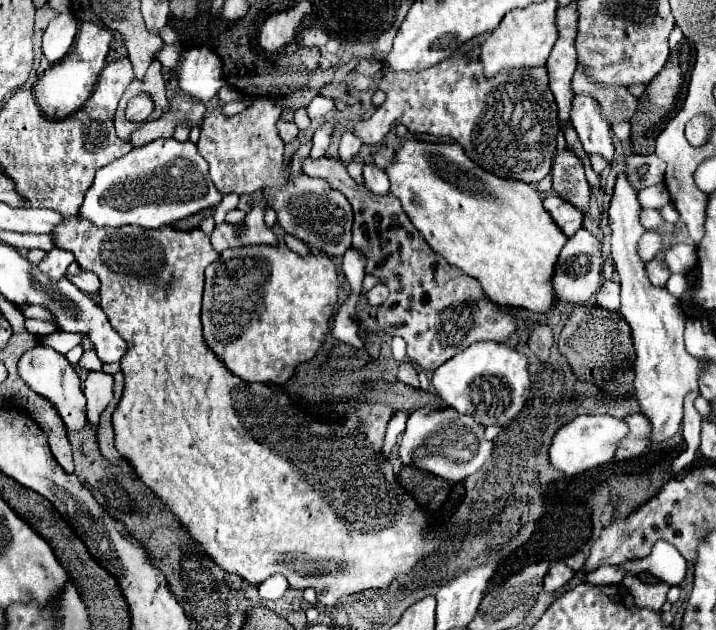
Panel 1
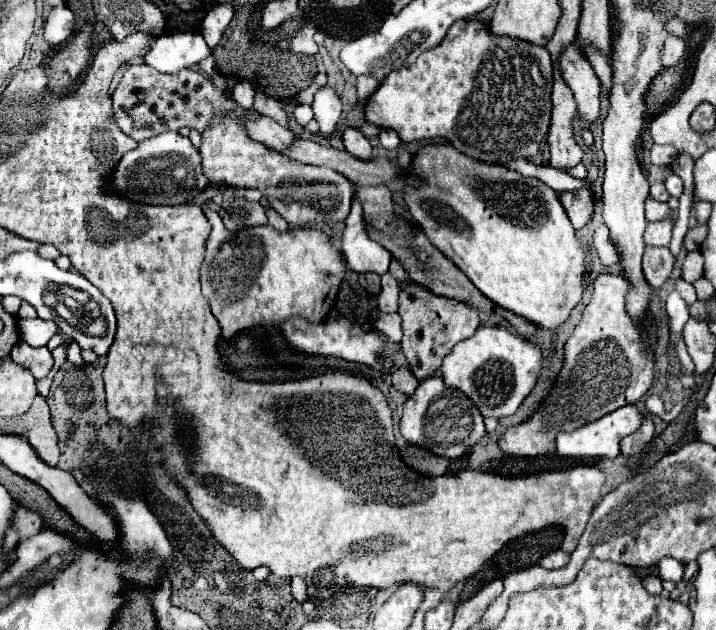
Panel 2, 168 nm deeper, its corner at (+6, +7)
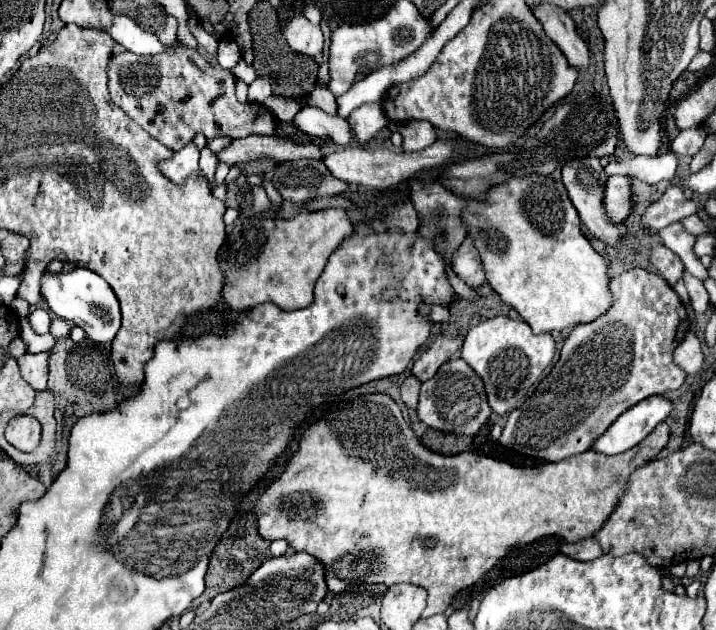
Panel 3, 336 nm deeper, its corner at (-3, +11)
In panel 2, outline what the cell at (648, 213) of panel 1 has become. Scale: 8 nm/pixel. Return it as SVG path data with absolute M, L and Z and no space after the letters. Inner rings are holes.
M652 198L646 200L646 220L656 222L656 220L662 220L662 218L668 218L668 214L670 214L668 204L656 202L656 200L652 200Z

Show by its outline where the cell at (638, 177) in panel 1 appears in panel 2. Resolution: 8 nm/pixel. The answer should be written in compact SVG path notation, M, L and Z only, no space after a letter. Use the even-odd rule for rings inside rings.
M652 146L650 150L650 162L656 166L670 166L676 160L674 150L670 146Z

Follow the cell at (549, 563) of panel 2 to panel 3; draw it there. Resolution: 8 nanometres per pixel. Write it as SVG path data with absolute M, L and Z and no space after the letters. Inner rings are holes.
M585 538L585 540L579 540L579 542L573 542L573 544L563 544L561 546L561 552L567 554L569 558L575 558L575 560L595 560L599 556L603 556L603 550L601 550L601 544L595 540L595 538Z

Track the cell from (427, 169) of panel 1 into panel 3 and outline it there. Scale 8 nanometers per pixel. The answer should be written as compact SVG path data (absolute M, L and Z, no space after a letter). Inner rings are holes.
M549 176L509 180L509 184L489 190L487 202L469 200L465 222L469 234L475 238L475 248L481 254L487 282L505 304L519 312L533 332L559 332L577 324L587 324L611 308L613 296L609 290L607 262L591 248L591 242L579 230L579 214L561 182L555 182Z

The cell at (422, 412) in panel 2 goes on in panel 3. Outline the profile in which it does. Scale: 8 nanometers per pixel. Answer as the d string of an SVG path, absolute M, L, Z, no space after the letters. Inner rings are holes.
M451 358L439 368L439 372L433 378L421 384L417 414L421 422L425 422L435 430L475 436L479 428L489 420L491 408L487 404L483 382L475 374L475 370L463 358Z

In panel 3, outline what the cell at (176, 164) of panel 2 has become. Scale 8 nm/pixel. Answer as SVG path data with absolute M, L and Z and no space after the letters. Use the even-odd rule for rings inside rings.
M191 142L191 144L187 144L187 148L181 148L181 152L175 152L175 156L171 160L163 160L163 164L159 164L159 168L163 168L163 174L169 180L183 182L189 174L201 172L199 170L199 150Z

